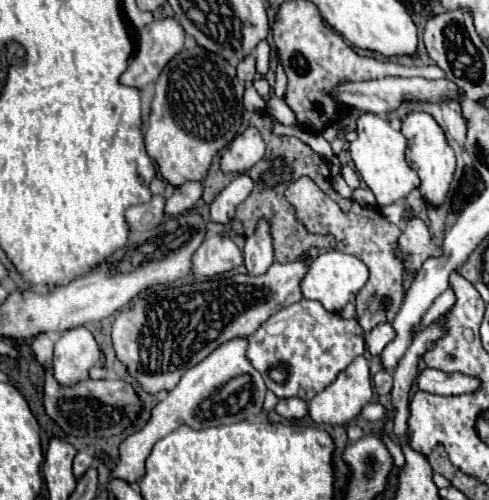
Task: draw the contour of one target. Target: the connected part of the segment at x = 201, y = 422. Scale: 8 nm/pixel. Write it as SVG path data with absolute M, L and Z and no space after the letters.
M231 338L223 342L205 360L183 374L181 382L171 392L167 392L167 396L153 408L151 420L141 432L135 432L121 442L119 462L111 470L111 476L121 476L123 480L137 482L145 474L145 460L153 444L161 436L173 432L183 424L193 428L207 428L249 420L261 412L265 392L267 386L261 374L247 358L247 338Z

